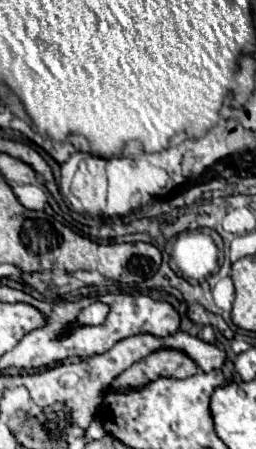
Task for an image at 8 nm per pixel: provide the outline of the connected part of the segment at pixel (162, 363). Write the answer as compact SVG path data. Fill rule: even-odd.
M154 351L124 373L120 373L110 389L116 389L116 393L122 393L124 389L142 389L148 385L148 381L154 381L156 377L172 377L172 379L184 379L198 373L196 363L186 357L180 351Z

